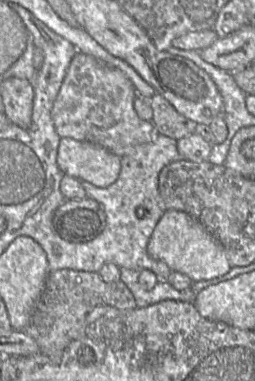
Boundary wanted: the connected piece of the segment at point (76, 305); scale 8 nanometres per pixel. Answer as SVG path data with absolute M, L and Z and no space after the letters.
M53 270L49 272L41 296L22 331L36 341L42 355L58 364L66 347L83 336L86 319L98 306L110 306L120 310L137 308L133 294L122 280L105 282L99 272Z

